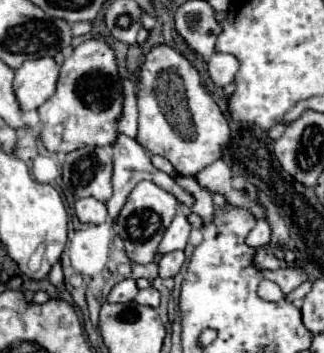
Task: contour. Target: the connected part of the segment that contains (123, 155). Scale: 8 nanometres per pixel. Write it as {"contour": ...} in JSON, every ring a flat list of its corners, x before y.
{"contour":[[119,134,117,142,113,144,113,164,115,164,115,170,113,170,113,196,111,196,111,200,107,202,107,210,109,210,109,216,111,216,113,220,117,220,117,216,119,216,119,212,121,212,127,196,131,194,131,190,135,188,135,184,141,182,141,180,153,180,157,186,161,186,163,190,171,192,171,194,173,194,181,204,185,204,185,206,193,206,193,202,195,202,195,198,193,198,185,188,181,188,171,176,167,176,165,172,157,170,157,168,151,164,147,152,141,148,141,144,139,144,137,140,133,140,133,138,125,136,125,134]]}

